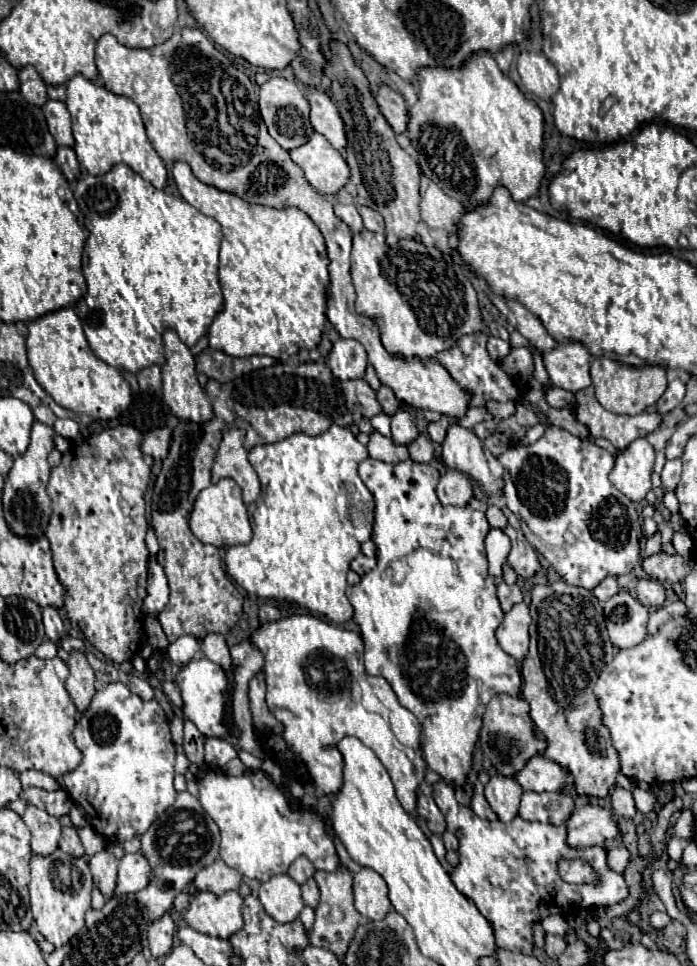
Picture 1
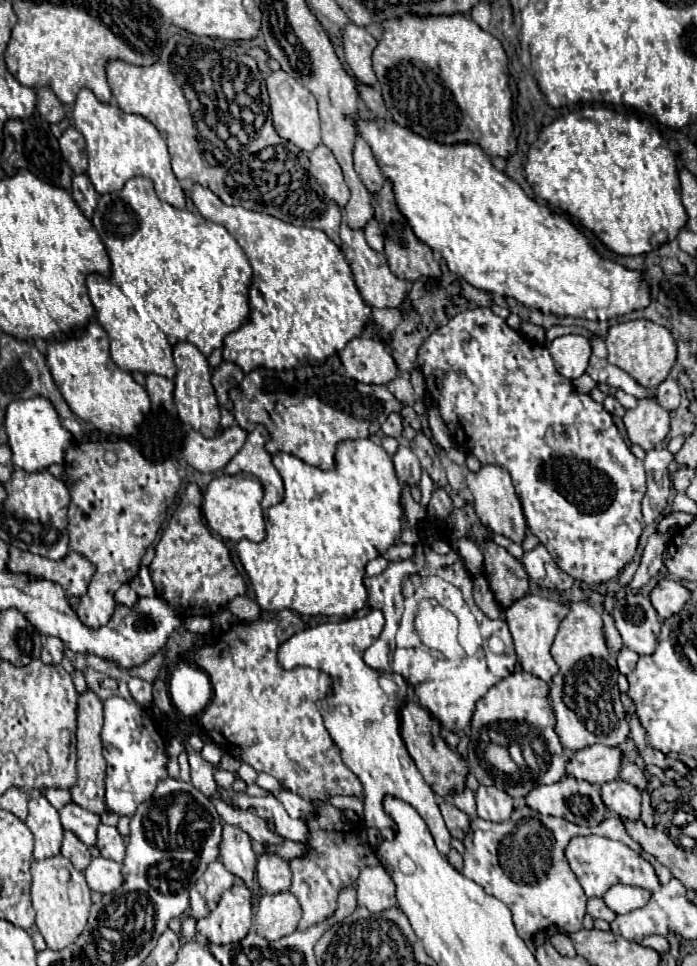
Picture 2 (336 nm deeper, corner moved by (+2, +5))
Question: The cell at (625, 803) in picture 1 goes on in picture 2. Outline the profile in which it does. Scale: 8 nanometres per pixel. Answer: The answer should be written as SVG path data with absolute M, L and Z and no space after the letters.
M626 764L626 766L622 768L622 772L620 772L620 780L626 780L626 782L634 784L634 786L640 788L640 790L644 790L644 786L648 784L644 770L638 768L636 764Z

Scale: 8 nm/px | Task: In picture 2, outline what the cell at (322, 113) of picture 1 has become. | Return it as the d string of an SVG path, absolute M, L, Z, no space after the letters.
M358 138L354 146L354 170L358 172L360 180L364 182L370 194L380 192L384 184L384 176L380 172L380 166L374 160L374 154L370 152L370 146L362 138Z

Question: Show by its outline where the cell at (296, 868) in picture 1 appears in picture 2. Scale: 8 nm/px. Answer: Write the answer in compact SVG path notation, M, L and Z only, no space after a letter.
M264 852L258 858L256 876L258 876L258 886L262 894L280 894L290 888L292 872L290 872L288 860L278 858L276 854Z

